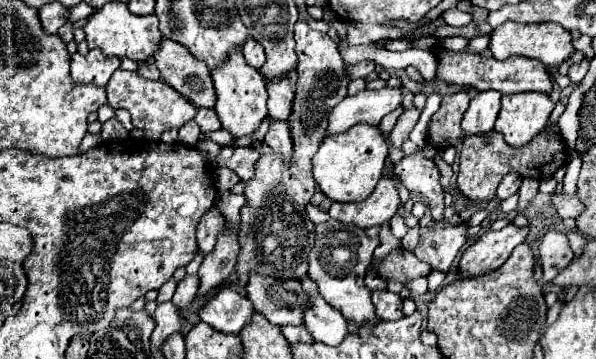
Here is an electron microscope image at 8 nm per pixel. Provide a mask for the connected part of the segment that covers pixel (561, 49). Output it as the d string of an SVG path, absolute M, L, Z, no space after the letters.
M506 22L492 32L490 50L492 50L492 56L498 60L506 60L510 56L526 56L526 58L540 60L544 66L560 66L562 62L566 62L576 52L572 46L570 32L560 28L554 22L542 22L542 24Z

